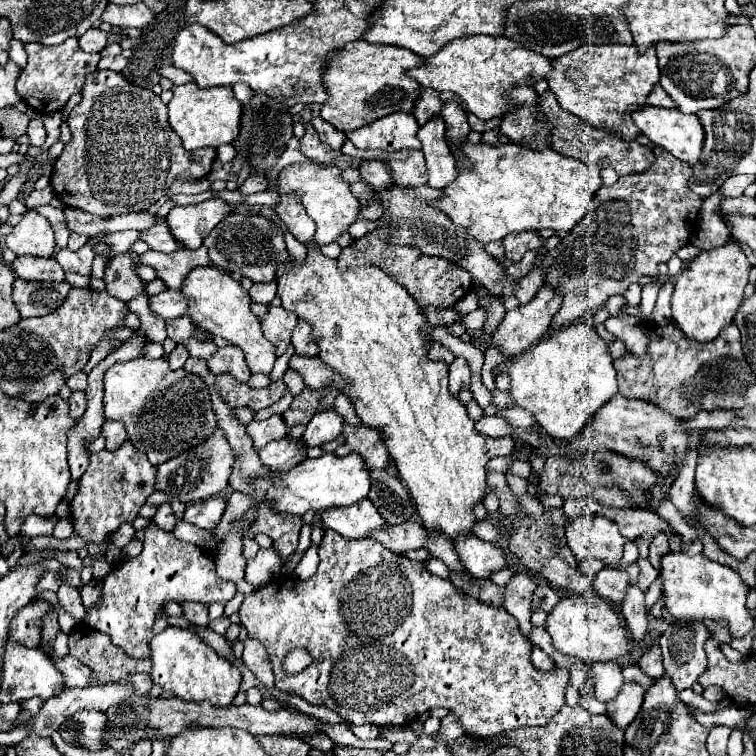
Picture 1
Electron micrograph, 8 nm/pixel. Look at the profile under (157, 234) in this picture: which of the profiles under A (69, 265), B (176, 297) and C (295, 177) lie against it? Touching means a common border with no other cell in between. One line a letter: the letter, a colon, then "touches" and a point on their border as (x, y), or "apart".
A: apart
B: apart
C: apart

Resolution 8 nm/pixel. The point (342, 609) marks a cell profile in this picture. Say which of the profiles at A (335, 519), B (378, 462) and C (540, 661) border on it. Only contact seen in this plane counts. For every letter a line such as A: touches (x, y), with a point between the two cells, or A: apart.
A: touches (344, 536)
B: apart
C: touches (535, 666)

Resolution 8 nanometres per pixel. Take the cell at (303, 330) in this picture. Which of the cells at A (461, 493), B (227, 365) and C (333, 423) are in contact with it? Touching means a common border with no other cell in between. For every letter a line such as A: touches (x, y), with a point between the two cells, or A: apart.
A: touches (311, 334)
B: apart
C: apart

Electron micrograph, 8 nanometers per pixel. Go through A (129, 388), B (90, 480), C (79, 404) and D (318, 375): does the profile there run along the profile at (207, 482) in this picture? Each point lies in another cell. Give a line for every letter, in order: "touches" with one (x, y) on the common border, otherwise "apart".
A: touches (189, 450)
B: touches (155, 478)
C: apart
D: apart

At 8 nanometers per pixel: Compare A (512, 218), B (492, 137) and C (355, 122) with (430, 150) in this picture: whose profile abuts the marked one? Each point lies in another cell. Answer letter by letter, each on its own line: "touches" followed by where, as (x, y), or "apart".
A: touches (454, 180)
B: apart
C: apart

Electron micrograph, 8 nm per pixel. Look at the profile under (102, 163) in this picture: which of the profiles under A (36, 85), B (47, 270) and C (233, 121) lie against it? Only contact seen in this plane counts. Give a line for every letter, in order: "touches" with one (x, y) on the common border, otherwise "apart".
A: touches (84, 79)
B: apart
C: touches (179, 135)

